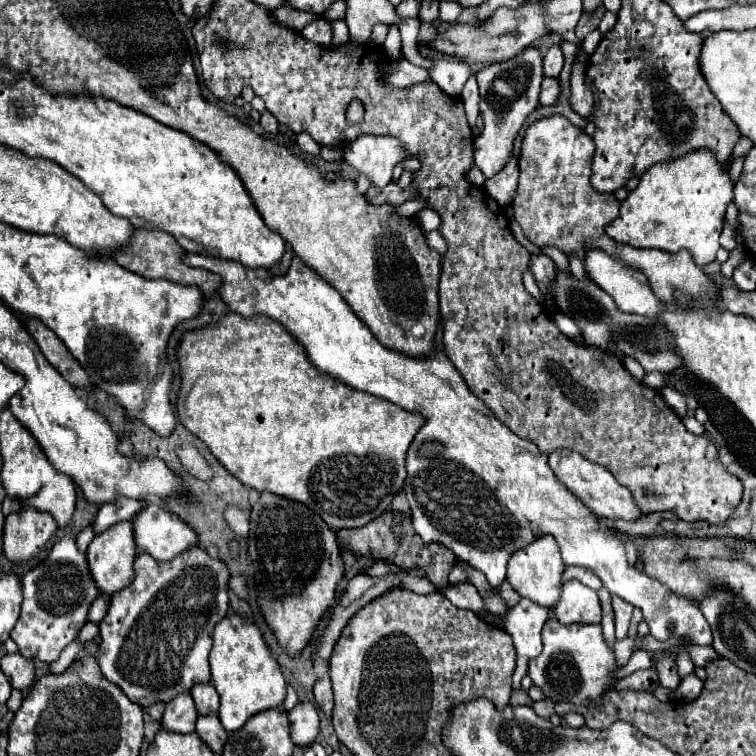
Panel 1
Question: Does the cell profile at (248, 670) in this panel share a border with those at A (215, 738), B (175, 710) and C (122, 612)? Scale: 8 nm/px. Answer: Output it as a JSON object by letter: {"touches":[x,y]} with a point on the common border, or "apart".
{"A":{"touches":[221,723]},"B":"apart","C":{"touches":[212,646]}}

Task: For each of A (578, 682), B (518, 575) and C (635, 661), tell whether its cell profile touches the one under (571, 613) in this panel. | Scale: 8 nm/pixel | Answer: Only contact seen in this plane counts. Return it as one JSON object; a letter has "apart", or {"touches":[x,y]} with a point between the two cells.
{"A":{"touches":[571,623]},"B":{"touches":[560,596]},"C":"apart"}

